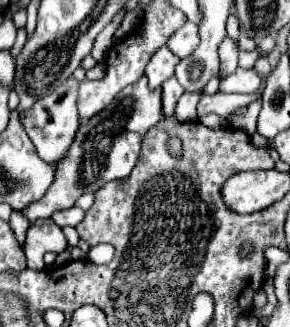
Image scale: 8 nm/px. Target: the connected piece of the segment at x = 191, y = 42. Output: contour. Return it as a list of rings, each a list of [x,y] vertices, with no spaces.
[[[185,21],[183,27],[179,27],[173,37],[167,41],[167,47],[177,55],[177,57],[187,57],[197,47],[197,25],[191,21]]]

